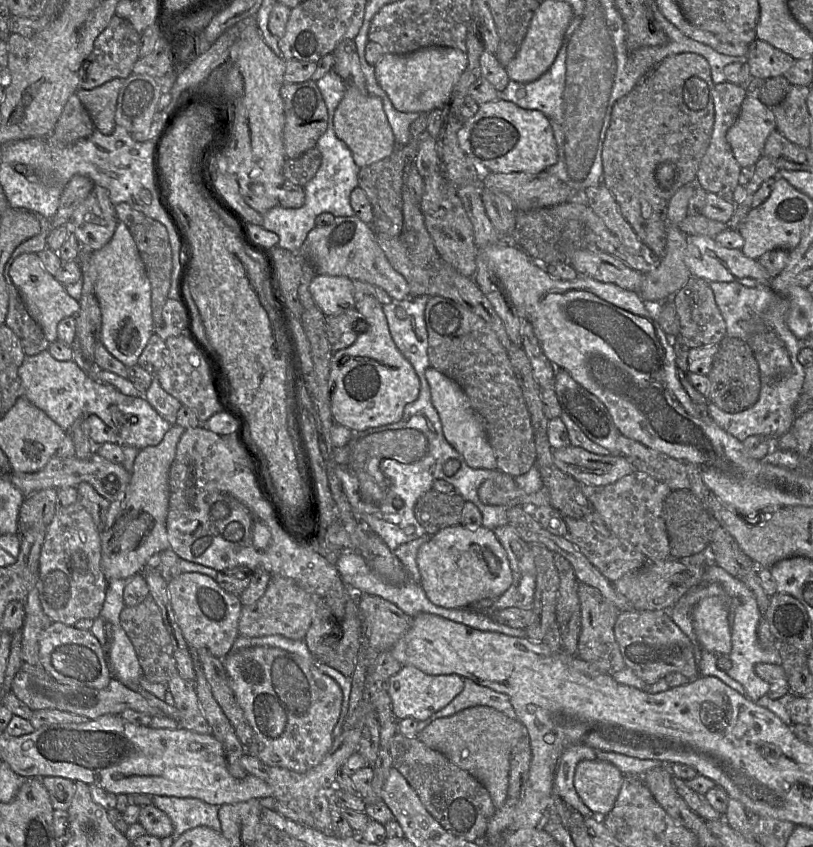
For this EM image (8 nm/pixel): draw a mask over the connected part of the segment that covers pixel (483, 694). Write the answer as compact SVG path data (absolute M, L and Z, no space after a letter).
M462 677L462 680L464 682L463 691L447 706L436 712L431 717L431 721L441 717L450 717L464 709L475 706L488 706L502 712L511 719L517 719L509 696L479 685L467 677Z

